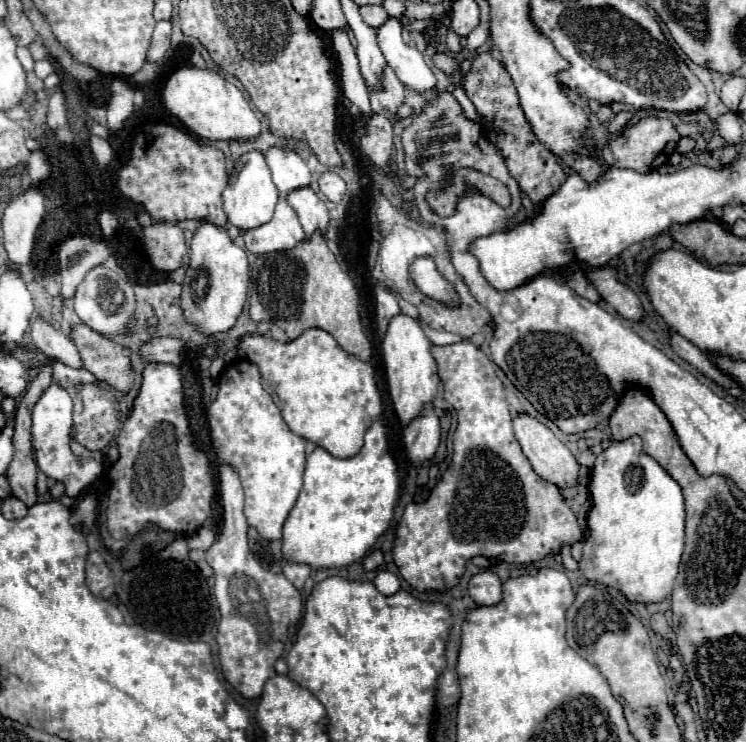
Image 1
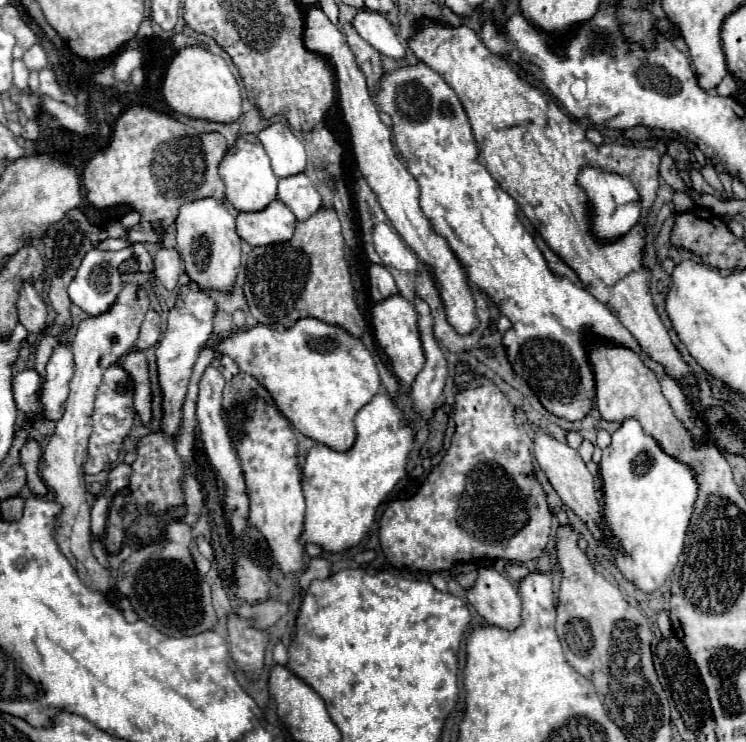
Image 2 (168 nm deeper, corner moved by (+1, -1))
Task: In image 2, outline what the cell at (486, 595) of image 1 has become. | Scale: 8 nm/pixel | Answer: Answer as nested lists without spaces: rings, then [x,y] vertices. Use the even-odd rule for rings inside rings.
[[[482,567],[476,583],[466,591],[468,603],[484,617],[488,625],[500,629],[516,629],[522,623],[520,595],[512,583],[498,571]]]

